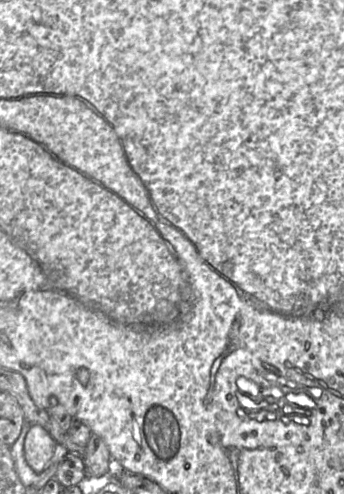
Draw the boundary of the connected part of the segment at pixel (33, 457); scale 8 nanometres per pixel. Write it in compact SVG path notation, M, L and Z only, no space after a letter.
M41 425L31 426L24 442L24 455L35 472L40 474L50 465L56 444L56 440Z

